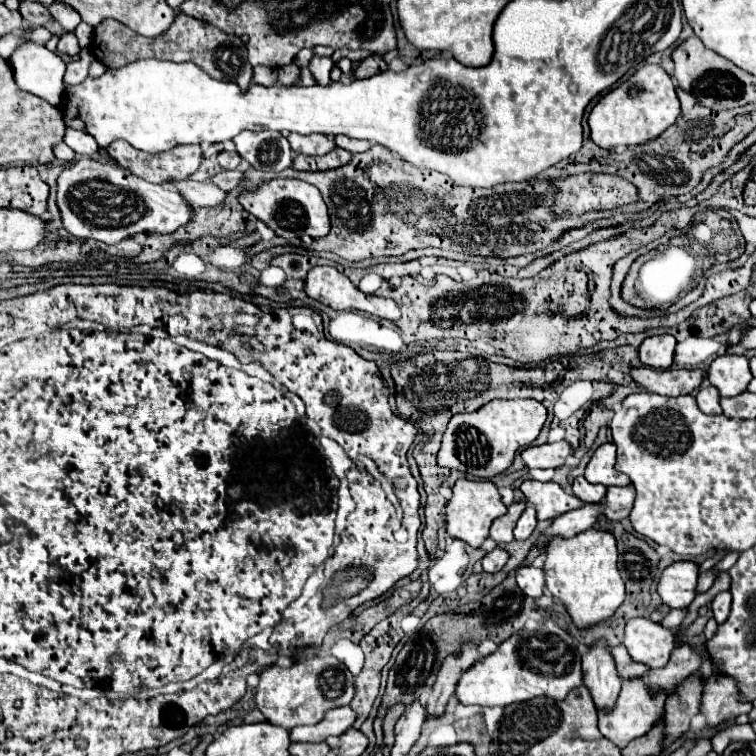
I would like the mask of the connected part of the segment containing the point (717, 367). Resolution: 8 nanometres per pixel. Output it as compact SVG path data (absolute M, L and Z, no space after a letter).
M720 355L710 363L706 377L722 397L734 397L746 391L752 379L750 361L744 355Z

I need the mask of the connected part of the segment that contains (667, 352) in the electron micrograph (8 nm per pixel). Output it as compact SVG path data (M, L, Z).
M672 335L646 337L640 345L640 361L646 367L668 369L674 357L674 345L676 345L676 339Z

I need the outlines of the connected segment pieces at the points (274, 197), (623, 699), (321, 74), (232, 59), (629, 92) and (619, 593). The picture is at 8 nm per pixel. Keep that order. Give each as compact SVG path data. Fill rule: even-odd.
M300 179L264 181L256 189L242 189L238 201L248 213L264 221L276 235L284 239L294 239L302 235L324 237L330 231L330 219L328 219L328 211L326 211L326 203L322 201L322 195L314 185Z
M632 677L622 681L622 691L612 709L600 709L598 711L598 727L600 733L610 739L616 747L624 747L636 737L642 737L650 731L650 727L664 715L664 701L666 693L652 693L652 689L646 685L642 677Z
M314 57L310 61L310 71L314 75L314 79L320 83L320 85L326 85L330 81L330 71L332 71L334 63L330 57Z
M178 13L174 23L170 25L170 29L158 37L142 37L114 19L104 19L100 25L94 27L90 51L106 67L122 67L122 65L128 65L130 61L150 59L150 57L162 59L162 61L176 61L176 63L192 61L214 79L234 81L234 83L242 85L242 89L246 89L246 85L252 83L252 65L246 59L244 43L234 35L222 33L214 25L198 21L184 13Z
M644 65L628 81L608 91L594 105L588 117L588 125L592 131L592 141L604 149L612 149L618 145L640 145L648 139L658 137L676 123L678 115L680 101L674 91L672 77L660 65Z
M586 529L576 537L554 537L546 547L546 587L566 605L578 627L588 627L612 617L624 601L624 581L616 563L616 539L612 533L600 529Z

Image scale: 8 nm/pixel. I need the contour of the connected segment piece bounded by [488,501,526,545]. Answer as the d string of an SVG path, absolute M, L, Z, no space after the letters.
M520 501L520 503L512 503L512 505L508 507L508 513L502 515L502 517L498 517L498 519L492 523L488 539L492 539L496 545L510 543L510 541L514 539L514 537L512 537L512 529L514 529L518 517L522 515L524 507L526 507L526 503L522 503L522 501Z

